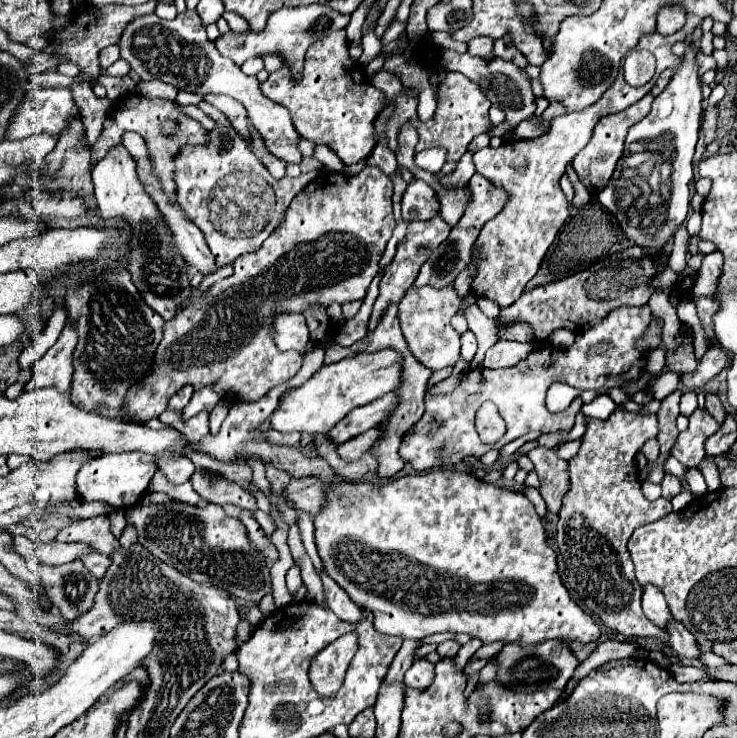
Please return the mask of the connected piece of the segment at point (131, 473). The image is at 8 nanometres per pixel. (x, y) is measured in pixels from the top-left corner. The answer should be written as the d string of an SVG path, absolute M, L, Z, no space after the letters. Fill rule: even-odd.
M120 453L94 457L88 463L84 463L76 473L76 491L84 501L102 501L116 509L128 509L142 499L156 469L158 467L154 457L146 453Z

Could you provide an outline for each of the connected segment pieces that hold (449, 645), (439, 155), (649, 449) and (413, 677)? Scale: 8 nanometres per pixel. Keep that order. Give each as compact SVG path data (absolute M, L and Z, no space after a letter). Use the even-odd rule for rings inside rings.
M448 640L440 643L437 647L437 653L441 658L454 657L461 647L455 640Z
M432 147L432 149L426 149L422 153L418 153L414 157L416 165L430 171L430 173L438 173L442 169L442 165L446 163L446 149L444 147Z
M656 438L648 440L641 448L648 461L654 461L660 453L660 446Z
M426 659L414 661L414 665L406 671L406 677L404 677L404 683L414 689L428 689L432 681L434 681L434 663Z

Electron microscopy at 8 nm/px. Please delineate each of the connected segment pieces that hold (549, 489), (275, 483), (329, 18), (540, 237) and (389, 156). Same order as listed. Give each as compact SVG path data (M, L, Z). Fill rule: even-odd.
M536 447L528 453L530 461L534 463L534 471L540 479L540 495L548 505L548 511L556 513L562 507L562 499L570 489L570 477L566 473L568 461L560 459L554 449Z
M266 467L266 477L268 477L268 481L270 481L270 485L272 485L272 489L276 491L276 493L282 493L282 489L288 485L288 481L290 481L290 475L288 473L282 473L280 469L274 469L274 467Z
M308 5L308 7L292 7L292 9L278 9L276 13L270 15L268 25L262 33L246 33L246 35L236 35L236 33L226 33L216 41L216 49L220 51L222 57L232 59L236 65L242 65L246 59L250 57L260 57L266 53L274 53L274 55L284 55L286 61L290 63L292 71L298 75L302 71L302 61L306 55L306 49L326 37L332 31L338 29L346 29L350 23L350 15L342 15L330 7L322 7L322 5Z
M652 31L640 37L636 47L650 47L650 51L656 58L656 72L646 84L646 90L628 85L624 81L623 69L620 67L616 81L610 85L610 89L606 89L606 93L594 105L582 111L572 111L572 113L554 117L550 133L538 139L506 141L498 149L484 147L476 151L474 155L476 171L488 173L486 177L490 181L500 181L500 185L510 193L510 201L494 219L490 219L484 225L484 229L476 239L486 259L482 261L482 269L478 269L474 277L472 293L476 293L478 297L484 295L496 301L500 309L510 307L524 293L526 283L538 273L538 267L546 257L546 251L554 243L560 227L570 217L568 201L558 183L560 177L566 173L566 167L588 145L592 131L602 117L628 109L630 105L634 105L650 92L662 71L667 68L676 70L682 62L682 57L672 53L672 45L676 41L682 41L682 31L674 35L662 35L658 31Z
M379 143L375 146L366 161L367 165L379 167L389 177L392 176L398 167L395 153L387 146Z

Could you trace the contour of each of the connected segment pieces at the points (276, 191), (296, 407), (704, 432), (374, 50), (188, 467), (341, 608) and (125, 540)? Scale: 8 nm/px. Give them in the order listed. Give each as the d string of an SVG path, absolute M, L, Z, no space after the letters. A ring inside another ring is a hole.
M216 125L214 131L208 133L210 143L208 145L196 145L194 149L186 147L176 157L176 185L178 185L178 205L182 207L184 215L204 233L206 243L210 251L214 253L218 267L234 263L244 253L254 253L262 247L262 243L270 237L270 233L284 221L284 215L290 207L290 201L302 191L302 187L318 175L318 171L302 173L296 179L284 177L274 179L268 169L262 165L262 161L252 153L252 149L246 145L246 141L228 127ZM226 233L256 233L254 237L226 237Z
M382 349L378 353L358 353L344 357L338 363L322 365L304 385L286 393L276 411L270 415L270 429L280 433L328 433L350 409L362 407L400 385L402 357L394 349Z
M696 409L690 415L690 425L686 431L682 431L676 439L676 445L670 449L670 455L676 457L686 467L698 467L698 463L704 459L704 441L716 433L720 425L706 413L706 409Z
M369 31L362 37L363 53L359 58L359 62L367 66L381 51L382 44L378 40L374 31Z
M166 453L166 457L162 457L162 461L158 461L158 463L160 463L162 473L168 477L168 481L170 481L172 485L180 485L180 483L188 481L188 479L192 477L192 473L196 471L196 467L194 467L194 463L192 463L190 459L184 459L184 457L172 459L168 453Z
M320 573L322 577L322 587L324 587L324 599L326 605L344 621L360 621L360 609L356 603L344 593L344 589L330 579L326 573Z
M127 525L121 537L119 538L119 543L125 548L129 548L131 545L138 543L137 531L132 525Z

